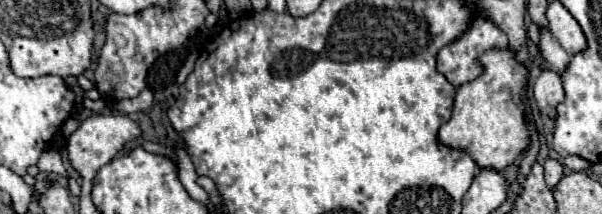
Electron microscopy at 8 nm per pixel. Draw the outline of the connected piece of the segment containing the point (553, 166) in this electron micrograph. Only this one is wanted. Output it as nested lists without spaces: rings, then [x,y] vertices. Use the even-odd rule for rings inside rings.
[[[548,159],[548,161],[544,163],[544,177],[546,177],[546,185],[548,185],[550,189],[554,189],[554,187],[560,183],[560,179],[564,177],[564,167],[562,167],[562,163],[556,161],[556,159]]]

